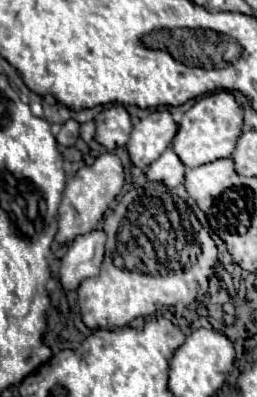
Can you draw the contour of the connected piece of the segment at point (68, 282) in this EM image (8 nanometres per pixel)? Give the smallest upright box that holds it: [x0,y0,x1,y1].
[60,231,104,291]

